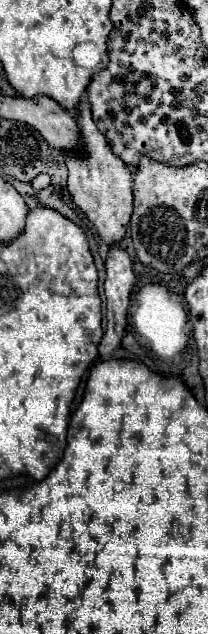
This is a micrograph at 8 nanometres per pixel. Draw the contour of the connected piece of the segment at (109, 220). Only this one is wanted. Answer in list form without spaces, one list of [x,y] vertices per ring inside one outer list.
[[[82,102],[80,114],[76,116],[82,140],[84,140],[84,154],[64,154],[66,166],[68,166],[68,192],[72,196],[72,202],[86,214],[86,218],[94,224],[98,236],[108,244],[116,246],[124,240],[126,228],[132,216],[132,174],[124,166],[124,162],[112,154],[108,148],[108,142],[98,132],[96,124],[92,122],[88,102]]]

